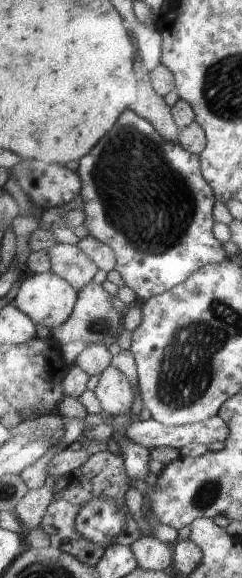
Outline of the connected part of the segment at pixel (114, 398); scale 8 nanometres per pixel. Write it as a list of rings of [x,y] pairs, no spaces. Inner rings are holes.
[[[112,365],[104,369],[94,392],[102,410],[111,413],[112,417],[130,411],[134,405],[134,391],[130,379]]]

